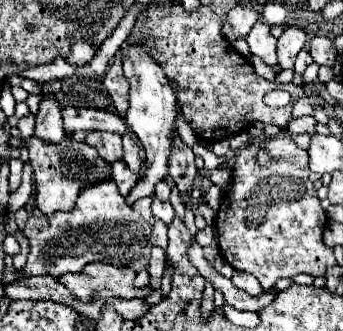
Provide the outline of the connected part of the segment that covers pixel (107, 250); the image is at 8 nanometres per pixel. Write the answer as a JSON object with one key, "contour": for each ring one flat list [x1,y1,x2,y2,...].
{"contour":[[103,178,89,188,83,188,77,196,71,212,59,212,47,216,45,222,27,220,23,236,29,240,27,276,61,276,67,272,79,272,87,262,107,262,113,266,127,266,141,272,147,266,151,252,151,226,125,204,113,178]]}

